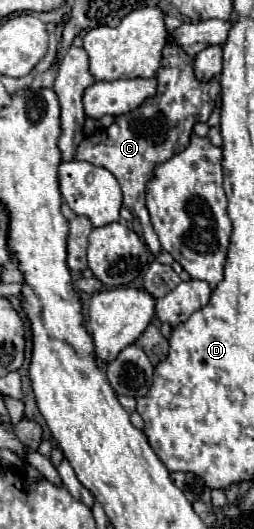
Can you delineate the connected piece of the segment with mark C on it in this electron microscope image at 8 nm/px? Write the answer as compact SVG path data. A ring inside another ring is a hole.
M166 43L164 59L158 69L156 95L138 109L114 117L114 123L108 129L84 137L84 141L78 147L78 155L76 155L78 161L88 161L92 165L104 167L118 179L124 193L124 205L140 219L144 241L154 255L158 255L162 247L150 227L150 219L146 211L146 201L144 201L146 179L150 179L150 171L154 169L154 165L170 159L174 153L186 147L192 133L192 125L196 121L208 121L218 91L220 91L220 83L216 79L208 83L198 81L192 71L192 59L186 57L182 51L178 51L174 43ZM94 137L100 137L96 145L94 145Z

